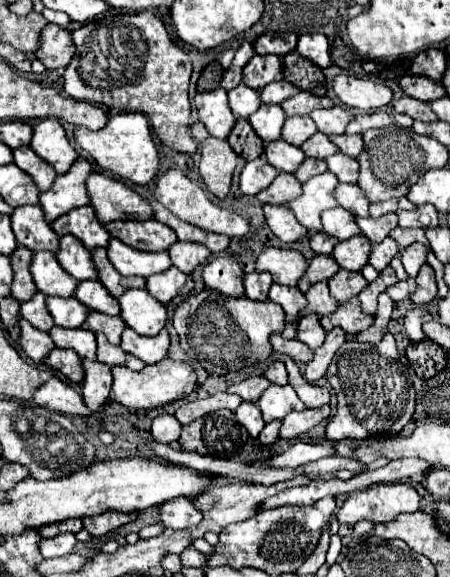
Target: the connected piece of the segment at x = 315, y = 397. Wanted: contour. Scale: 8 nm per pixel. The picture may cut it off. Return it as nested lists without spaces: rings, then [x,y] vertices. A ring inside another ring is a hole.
[[[292,359],[286,361],[286,369],[288,369],[288,375],[290,375],[290,385],[294,387],[294,391],[298,393],[298,397],[304,401],[304,405],[308,409],[316,409],[316,407],[322,407],[322,405],[330,403],[330,391],[328,391],[328,387],[318,387],[318,385],[308,383],[302,377],[298,365]]]

